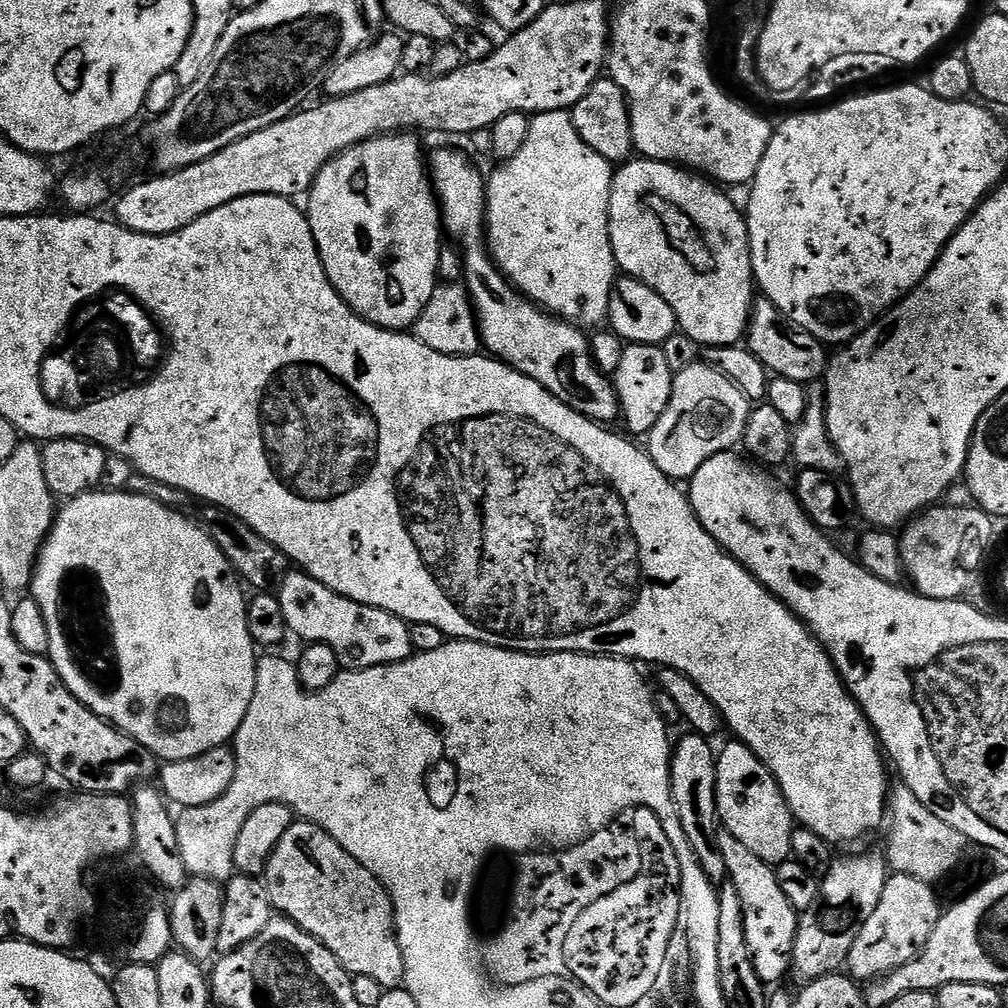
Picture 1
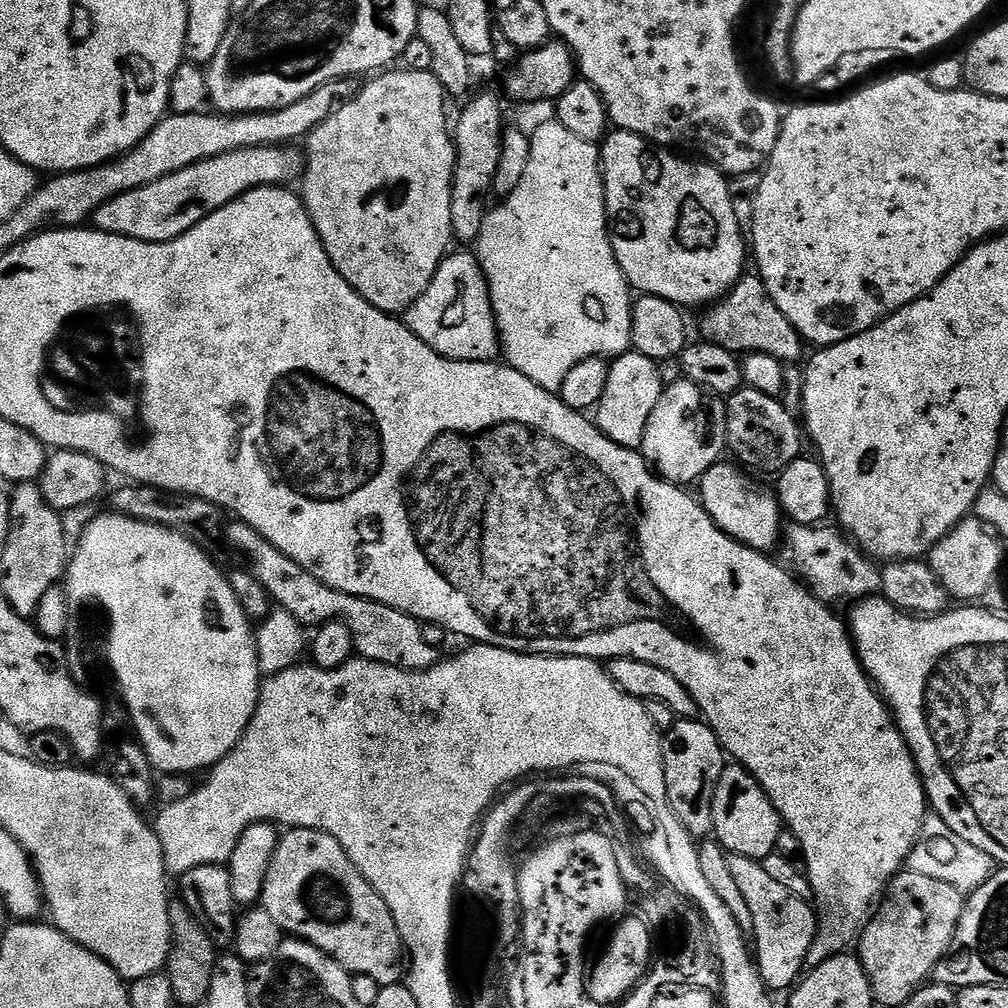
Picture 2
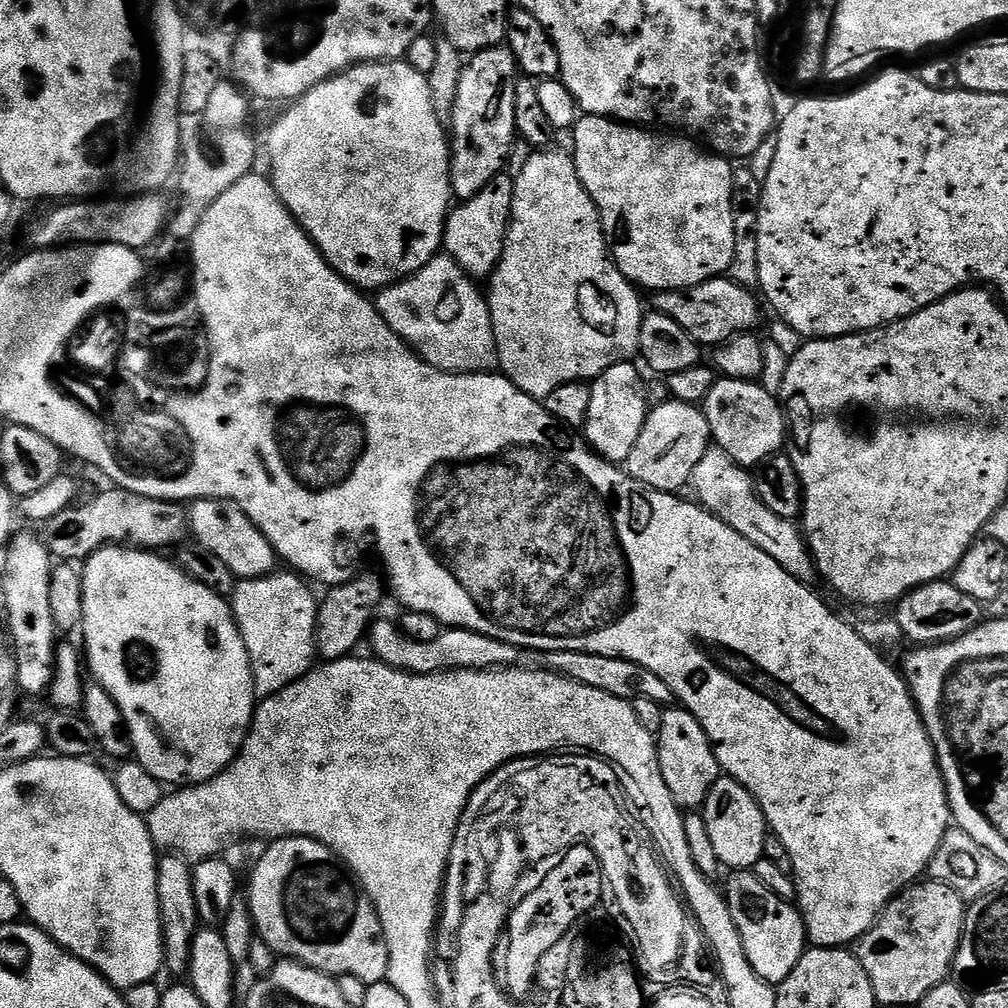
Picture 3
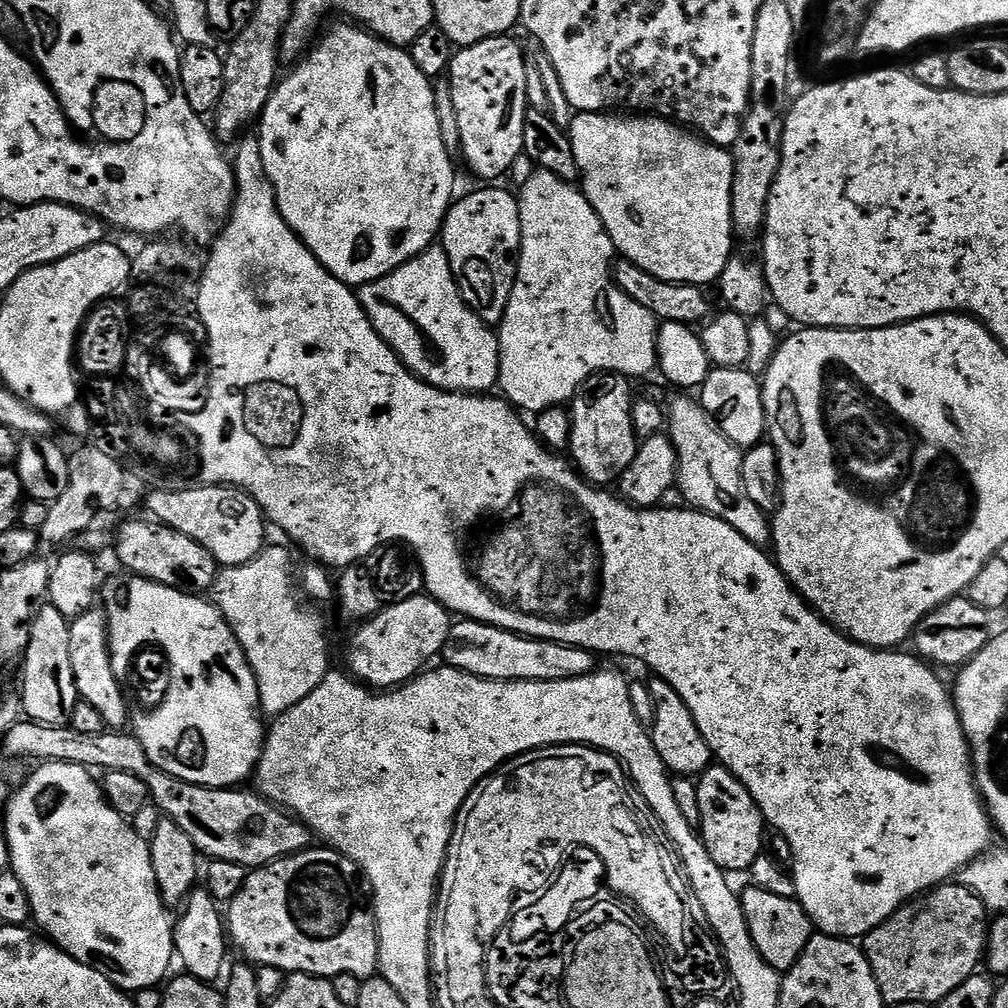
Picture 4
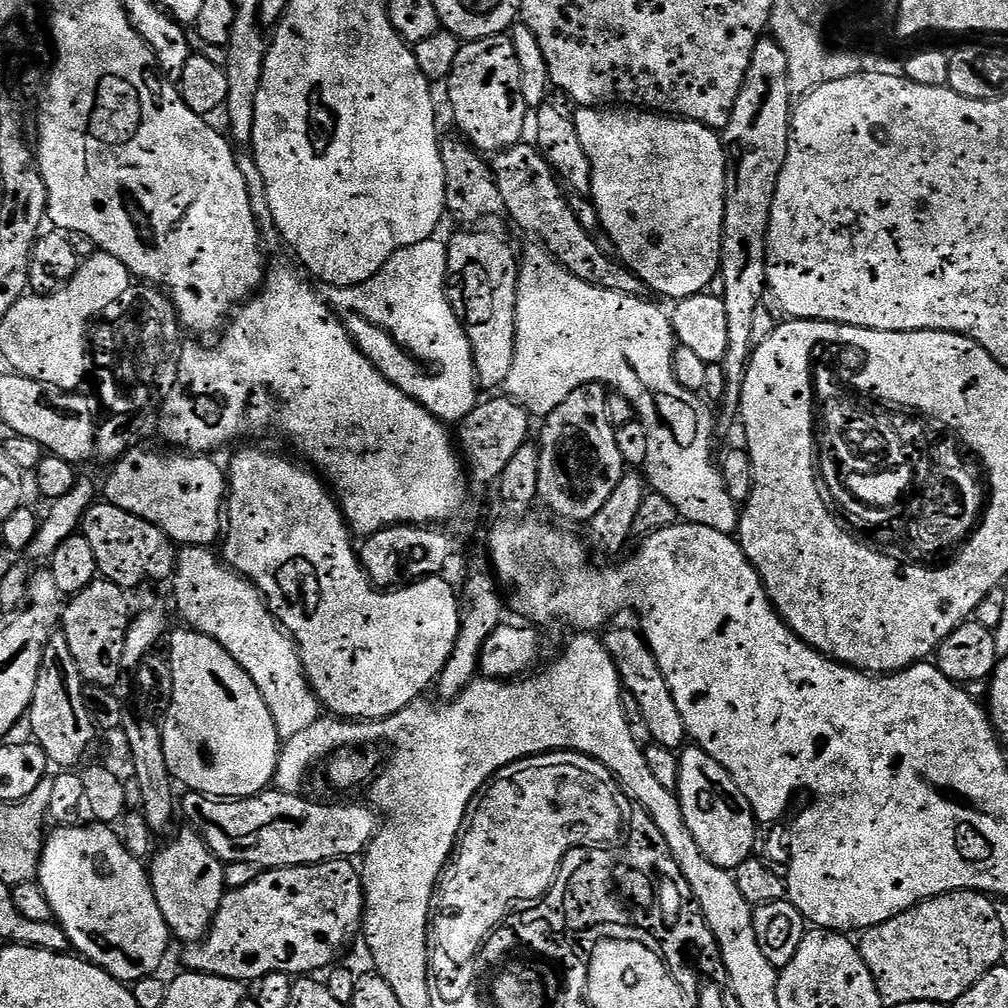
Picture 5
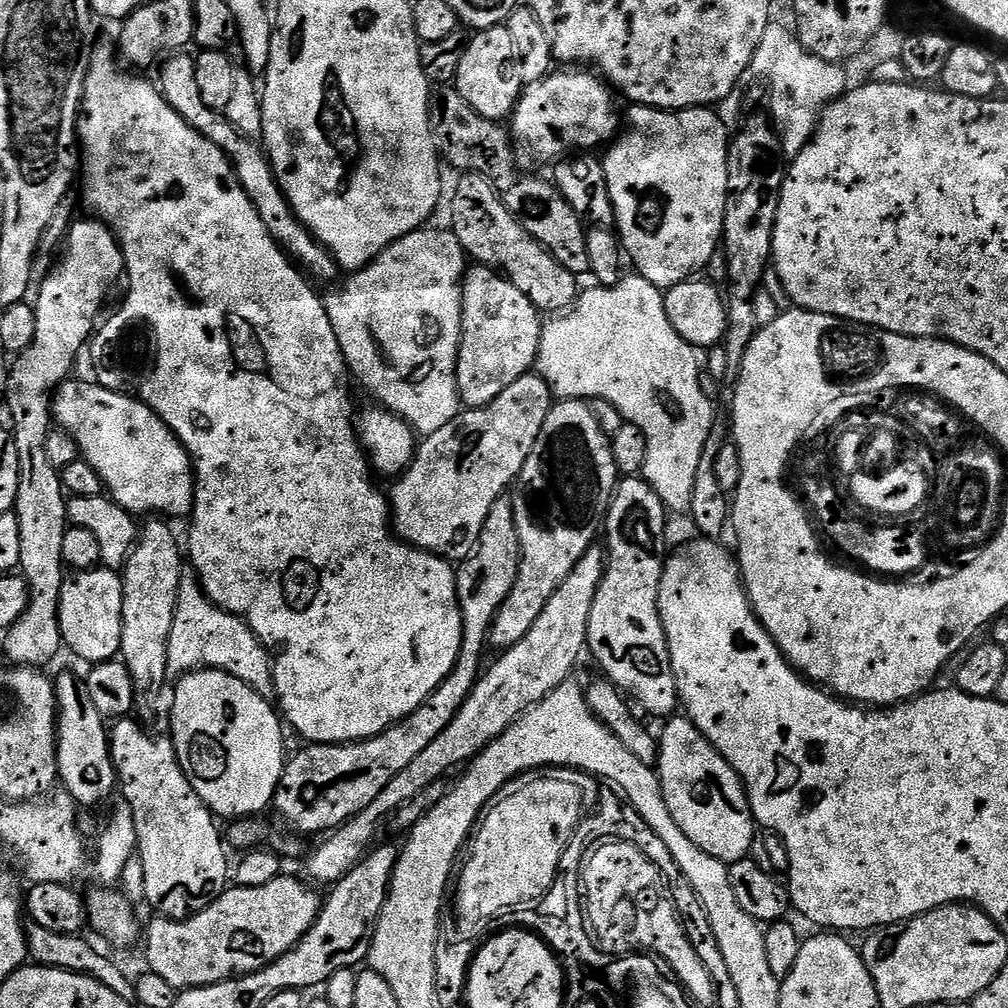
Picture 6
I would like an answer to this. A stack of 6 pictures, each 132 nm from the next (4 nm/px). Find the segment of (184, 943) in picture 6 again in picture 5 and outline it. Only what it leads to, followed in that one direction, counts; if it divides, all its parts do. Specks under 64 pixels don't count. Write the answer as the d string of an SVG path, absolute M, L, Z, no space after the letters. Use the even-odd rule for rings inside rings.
M331 860L321 864L307 864L293 868L269 868L250 886L225 891L224 901L212 927L203 940L193 943L184 956L185 969L205 972L207 976L221 976L241 982L259 982L271 972L286 972L293 978L316 974L319 968L328 970L337 963L336 955L362 932L366 915L364 882L359 867L352 860Z

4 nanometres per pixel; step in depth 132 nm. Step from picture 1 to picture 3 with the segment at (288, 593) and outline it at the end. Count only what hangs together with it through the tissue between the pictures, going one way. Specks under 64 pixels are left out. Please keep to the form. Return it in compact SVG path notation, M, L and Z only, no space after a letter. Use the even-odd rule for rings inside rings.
M198 500L190 508L190 532L195 543L205 548L214 558L222 558L226 566L240 580L270 576L278 568L278 557L272 544L254 522L232 500ZM377 619L370 629L371 655L389 668L397 668L403 672L412 672L415 676L425 676L435 672L461 672L462 670L495 670L507 668L521 663L521 649L515 648L501 640L490 638L486 634L478 634L465 628L448 628L441 630L438 638L430 638L430 642L415 640L409 636L399 623L392 620Z

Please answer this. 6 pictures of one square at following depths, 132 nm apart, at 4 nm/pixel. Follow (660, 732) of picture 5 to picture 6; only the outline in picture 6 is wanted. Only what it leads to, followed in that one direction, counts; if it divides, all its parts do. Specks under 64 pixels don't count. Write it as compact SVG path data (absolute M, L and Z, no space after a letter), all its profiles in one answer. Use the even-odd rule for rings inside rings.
M624 478L617 483L616 495L612 498L608 515L602 525L606 536L608 532L606 567L598 594L594 598L594 610L590 610L590 626L586 645L590 656L592 652L593 658L600 663L600 668L604 671L601 673L621 692L642 702L642 706L646 706L649 717L652 718L671 717L678 708L676 683L668 653L668 639L660 621L660 607L658 606L664 560L652 549L652 528L662 527L664 516L666 517L664 503L660 501L658 494L654 494L647 480Z

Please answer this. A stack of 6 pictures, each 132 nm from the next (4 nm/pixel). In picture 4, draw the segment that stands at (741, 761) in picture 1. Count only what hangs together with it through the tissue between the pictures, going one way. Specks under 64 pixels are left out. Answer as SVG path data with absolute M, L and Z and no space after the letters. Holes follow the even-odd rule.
M710 766L700 773L696 789L700 815L698 835L704 841L710 858L717 868L724 869L725 873L747 873L754 861L765 851L766 821L754 798L750 798L746 786L738 782L736 775L723 766Z

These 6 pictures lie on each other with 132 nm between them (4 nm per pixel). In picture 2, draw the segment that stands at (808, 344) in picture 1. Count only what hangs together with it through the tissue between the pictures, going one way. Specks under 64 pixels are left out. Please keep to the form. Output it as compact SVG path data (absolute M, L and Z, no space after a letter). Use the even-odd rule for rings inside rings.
M745 274L711 306L703 309L704 317L700 320L701 341L722 346L737 354L757 352L770 354L770 358L778 358L784 365L795 365L803 354L806 341L795 326L778 310L774 298L766 290L763 280L756 274Z

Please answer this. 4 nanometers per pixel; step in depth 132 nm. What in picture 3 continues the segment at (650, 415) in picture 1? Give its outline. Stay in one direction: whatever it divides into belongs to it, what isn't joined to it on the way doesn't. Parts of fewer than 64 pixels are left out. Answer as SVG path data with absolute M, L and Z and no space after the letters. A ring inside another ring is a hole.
M632 362L615 364L591 381L590 414L582 429L588 447L618 465L630 458L630 450L634 450L634 442L638 442L638 434L642 434L642 426L650 411L645 377L640 377L634 365Z

